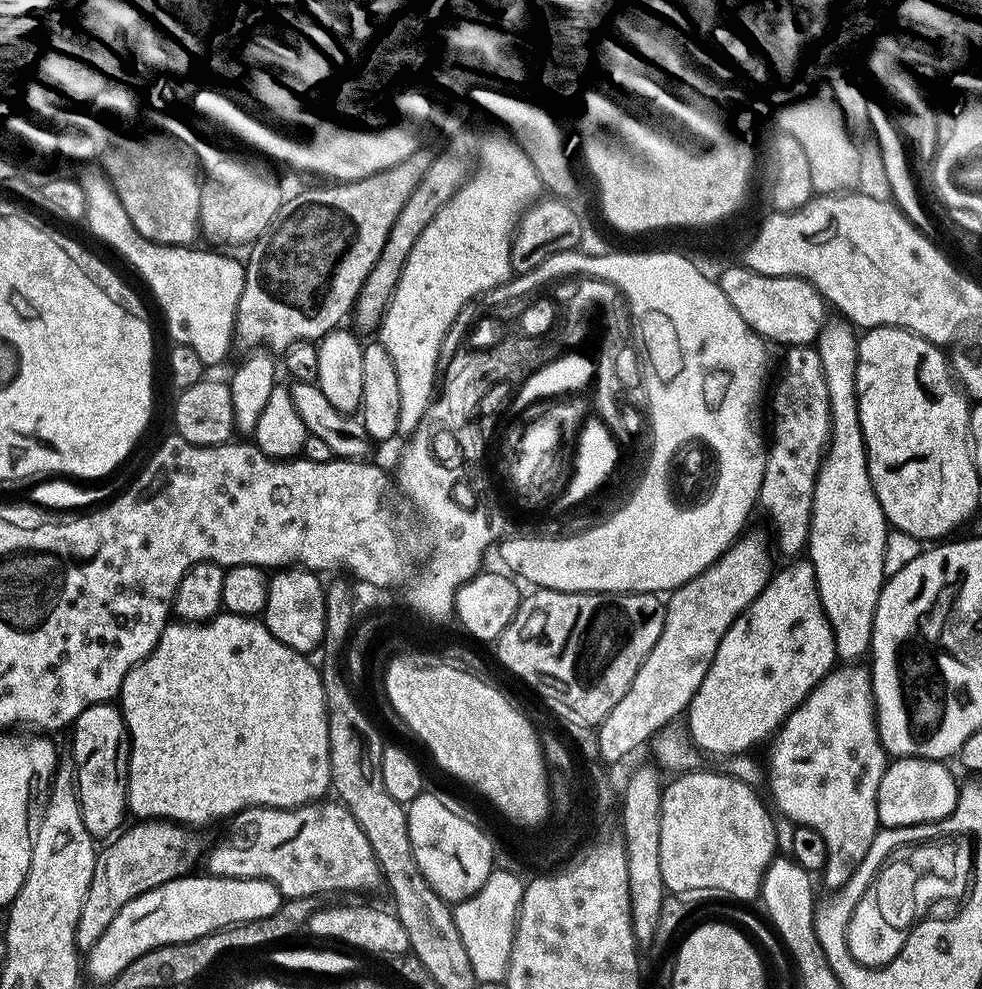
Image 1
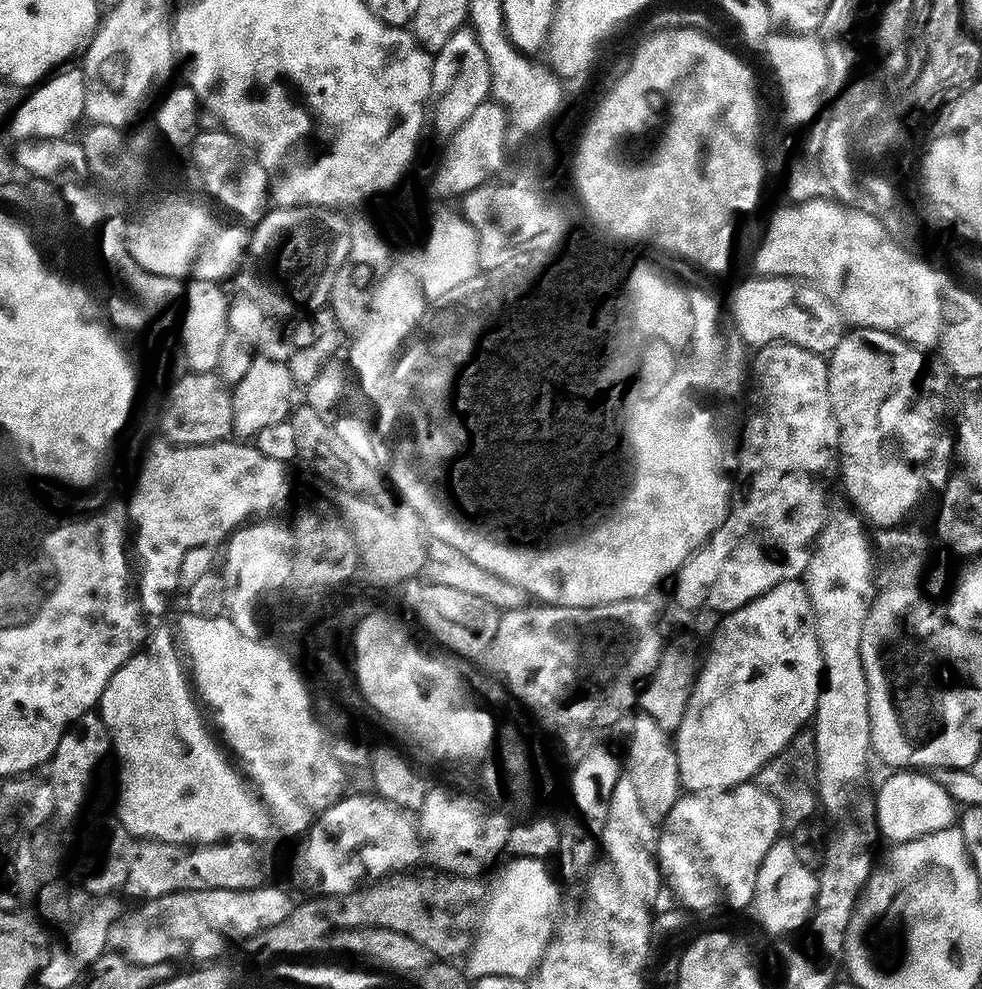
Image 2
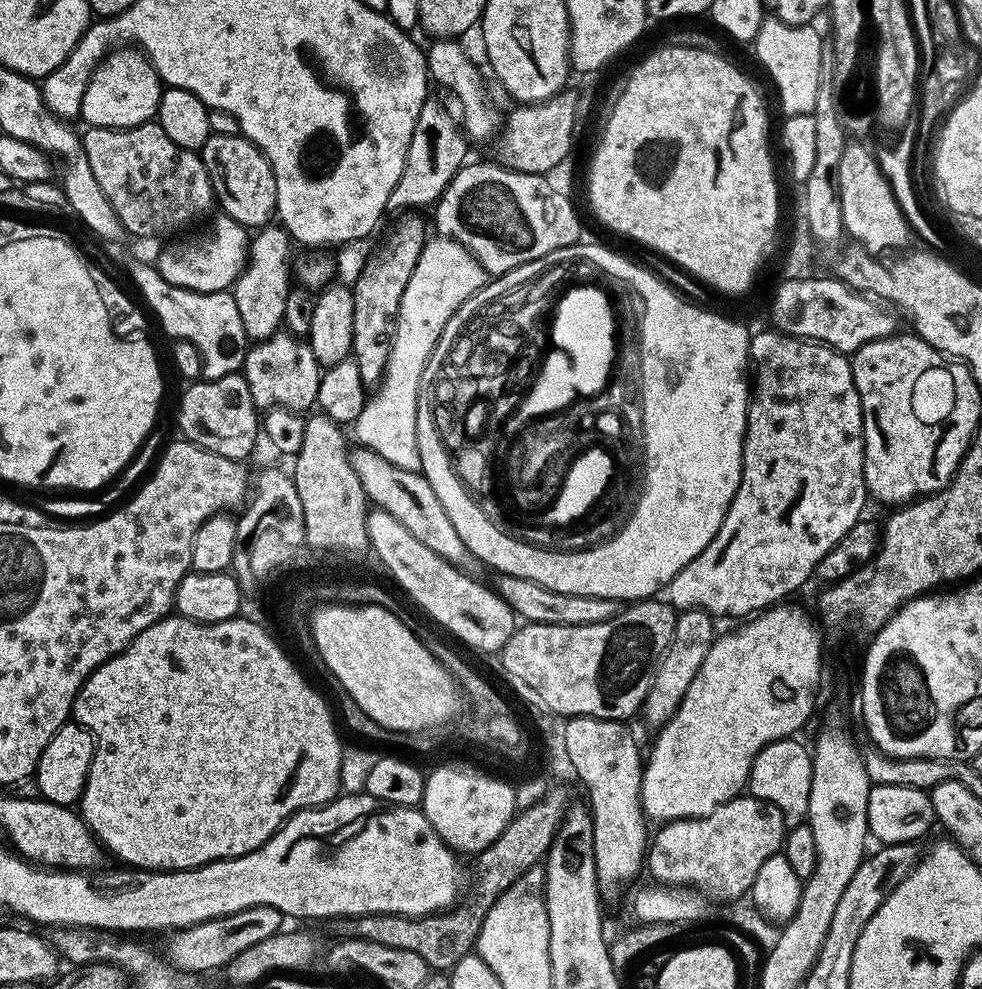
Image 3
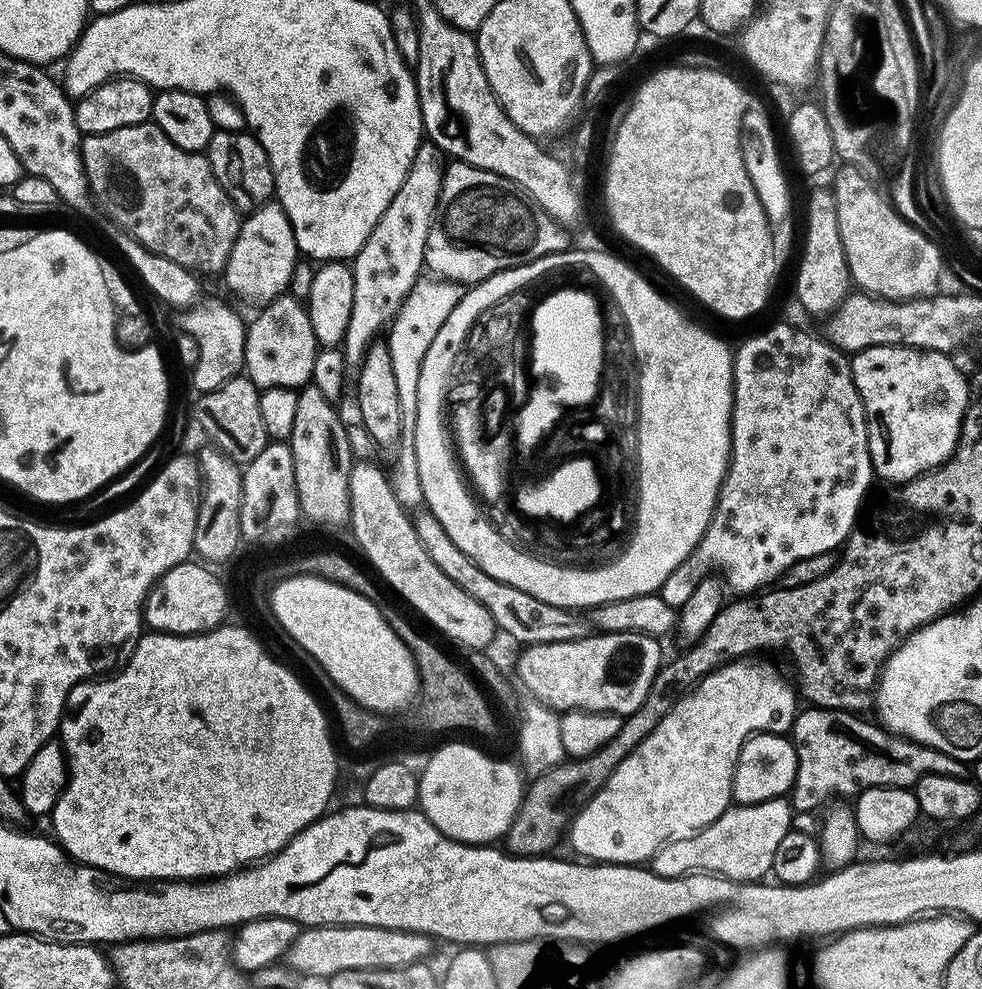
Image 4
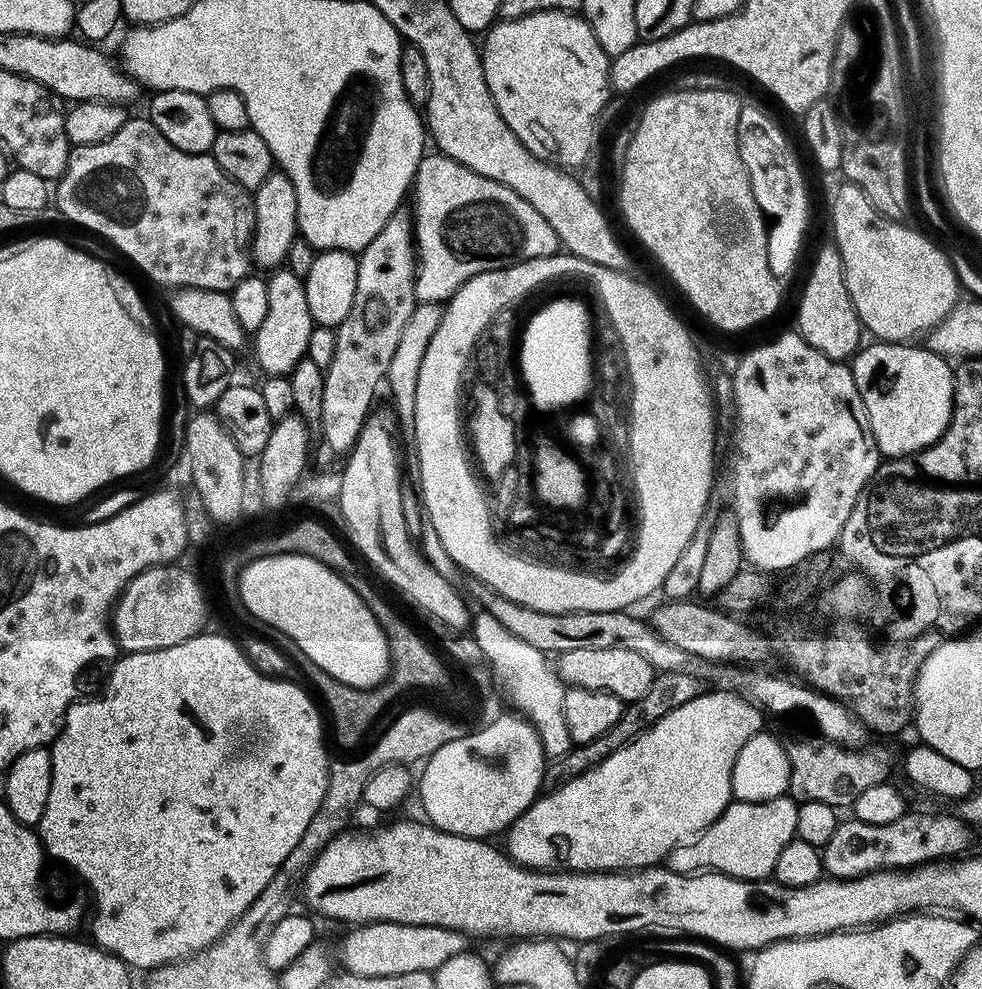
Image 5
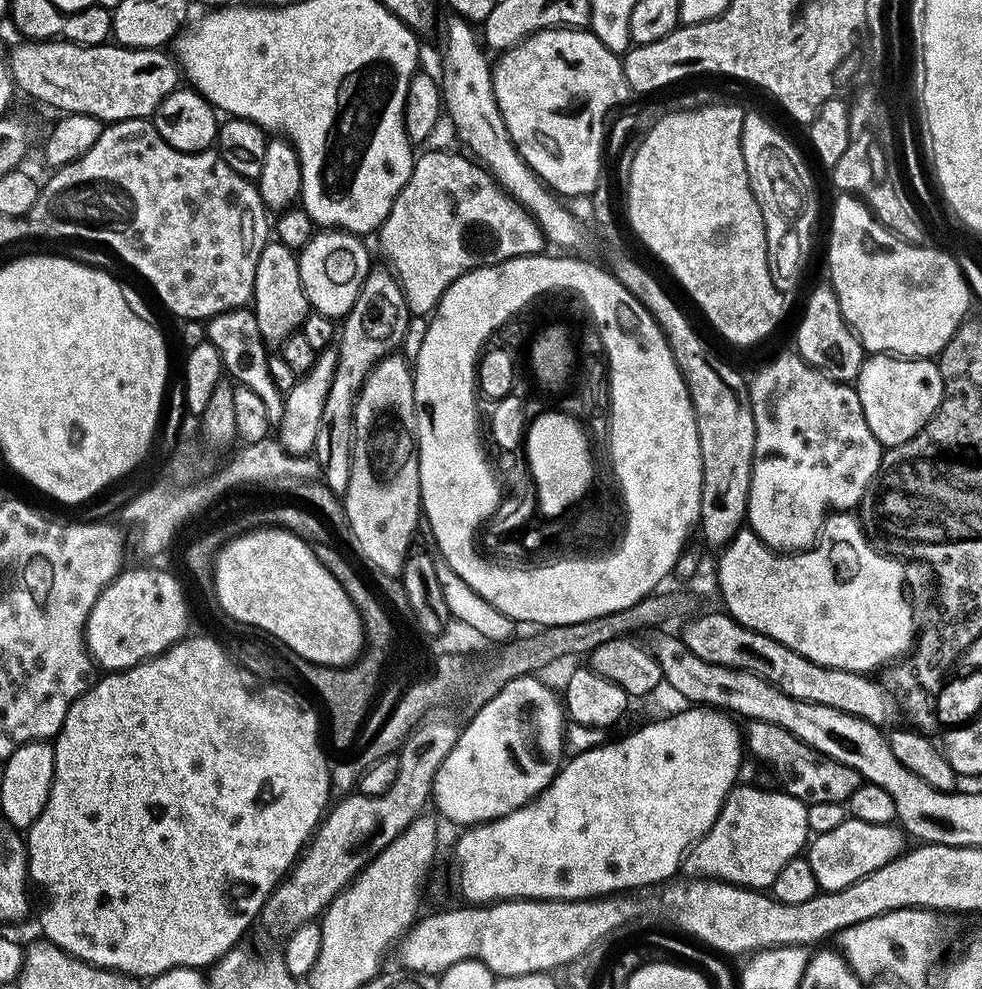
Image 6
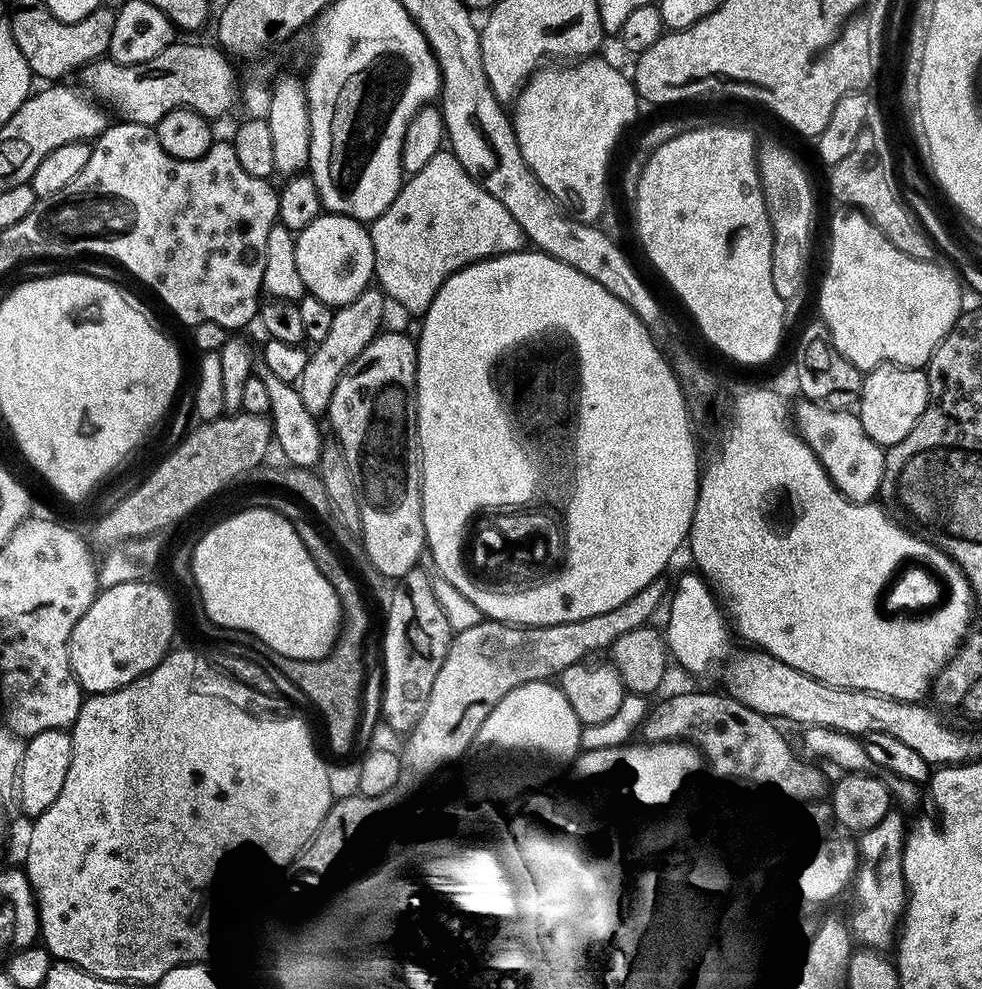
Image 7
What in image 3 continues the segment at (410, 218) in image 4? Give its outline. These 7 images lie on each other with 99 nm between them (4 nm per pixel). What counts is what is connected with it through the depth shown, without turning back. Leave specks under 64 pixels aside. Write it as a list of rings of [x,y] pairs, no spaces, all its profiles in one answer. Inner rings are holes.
[[[435,98],[425,100],[418,114],[418,122],[414,122],[414,134],[410,134],[410,146],[406,150],[406,162],[402,166],[402,178],[398,178],[398,186],[390,190],[388,208],[406,208],[402,210],[422,210],[435,205],[440,195],[446,190],[454,174],[463,168],[469,159],[469,141],[466,139],[459,123],[439,104]]]

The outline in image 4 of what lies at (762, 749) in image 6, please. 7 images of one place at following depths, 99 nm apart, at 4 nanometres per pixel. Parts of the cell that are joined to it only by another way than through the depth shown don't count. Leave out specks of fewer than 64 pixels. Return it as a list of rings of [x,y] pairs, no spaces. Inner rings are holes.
[[[808,706],[797,711],[796,721],[790,729],[790,739],[797,752],[797,776],[790,791],[790,803],[796,812],[813,812],[823,809],[833,798],[855,797],[865,788],[911,788],[915,789],[918,778],[926,774],[955,776],[961,771],[961,761],[953,756],[934,750],[934,746],[919,744],[889,732],[879,723],[864,720],[863,715],[844,712],[840,708],[818,708]]]

